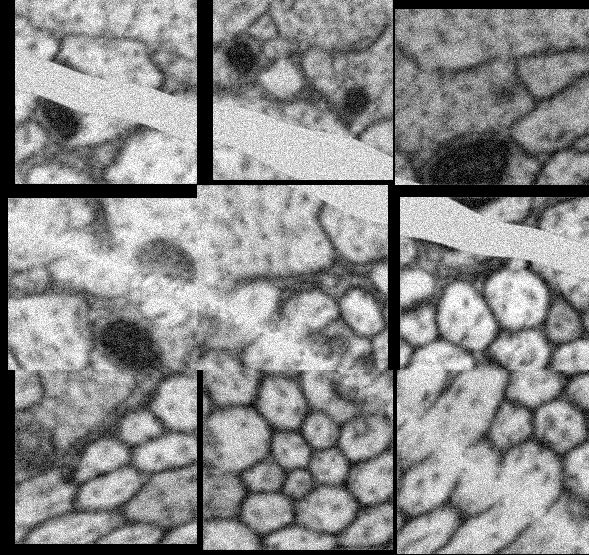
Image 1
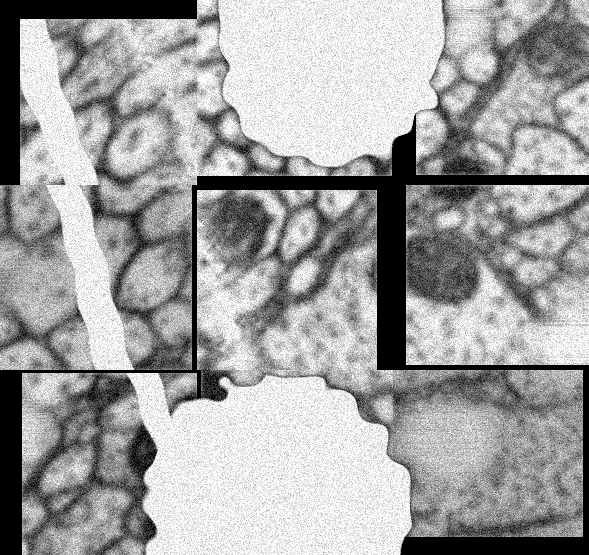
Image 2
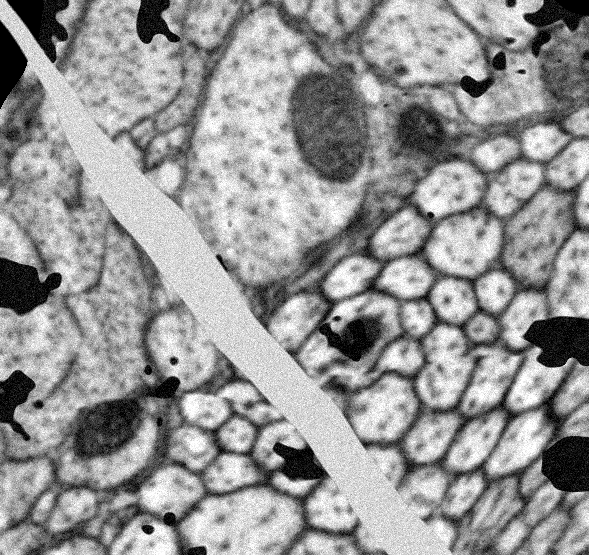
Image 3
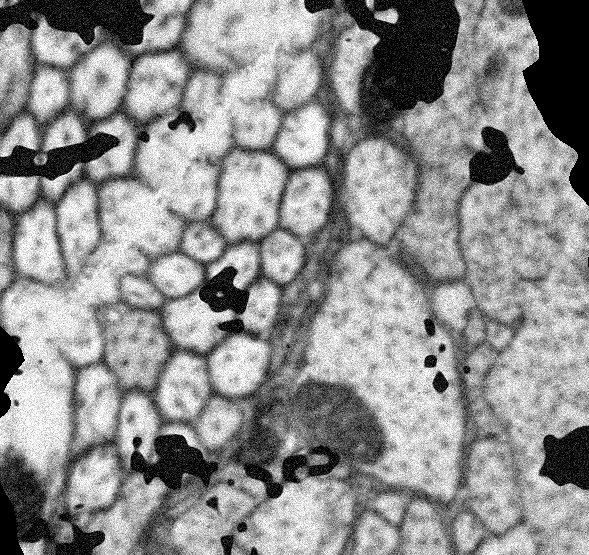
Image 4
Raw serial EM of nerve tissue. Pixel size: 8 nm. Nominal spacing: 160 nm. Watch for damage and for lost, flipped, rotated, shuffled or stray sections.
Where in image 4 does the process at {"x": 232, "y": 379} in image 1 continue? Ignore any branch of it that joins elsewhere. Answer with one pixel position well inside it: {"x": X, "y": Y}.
{"x": 257, "y": 309}

